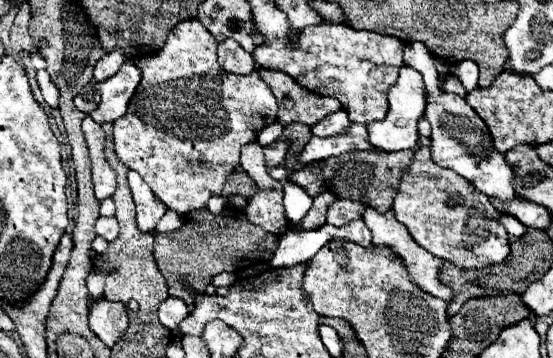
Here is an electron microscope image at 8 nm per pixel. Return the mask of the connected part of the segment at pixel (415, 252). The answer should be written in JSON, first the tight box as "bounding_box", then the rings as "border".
{"bounding_box":[362,208,452,302],"border":[[[366,208],[364,214],[362,214],[362,220],[366,222],[366,226],[368,226],[370,232],[372,232],[372,244],[378,246],[378,248],[390,248],[392,254],[398,256],[398,258],[404,262],[404,268],[408,270],[410,280],[412,280],[420,290],[428,292],[430,296],[442,298],[442,300],[446,300],[446,302],[452,300],[452,288],[450,288],[450,286],[444,286],[444,284],[440,282],[440,278],[438,278],[444,260],[432,256],[430,252],[424,252],[424,248],[420,248],[420,246],[412,240],[412,236],[408,236],[408,230],[404,228],[404,224],[400,224],[400,222],[396,220],[396,216],[394,216],[392,210],[380,214],[380,212],[376,212],[374,208]]]}

